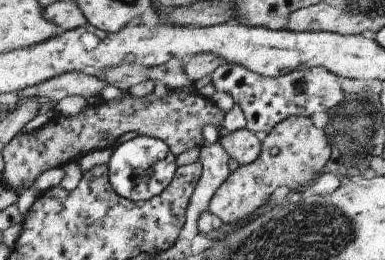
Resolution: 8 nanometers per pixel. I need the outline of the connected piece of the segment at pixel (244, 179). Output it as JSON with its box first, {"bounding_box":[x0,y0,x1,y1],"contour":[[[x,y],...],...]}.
{"bounding_box":[208,115,331,224],"contour":[[[297,115],[287,117],[267,133],[262,141],[259,156],[249,164],[239,165],[234,172],[229,174],[225,182],[218,186],[213,198],[210,200],[208,211],[217,216],[222,224],[238,223],[239,220],[251,216],[259,206],[265,204],[266,200],[279,186],[287,186],[291,191],[308,189],[313,183],[313,176],[321,172],[321,168],[329,162],[329,158],[331,158],[331,146],[329,146],[327,134],[315,127],[311,118],[298,117]]]}

